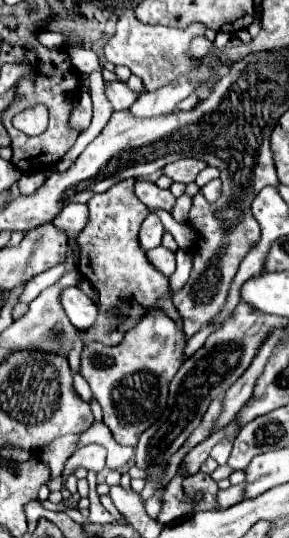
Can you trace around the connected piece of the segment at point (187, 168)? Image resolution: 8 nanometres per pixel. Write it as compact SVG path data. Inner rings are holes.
M180 159L176 163L166 165L162 171L164 175L168 175L172 181L182 181L182 183L192 183L196 179L196 175L206 167L204 161L196 161L196 159Z

